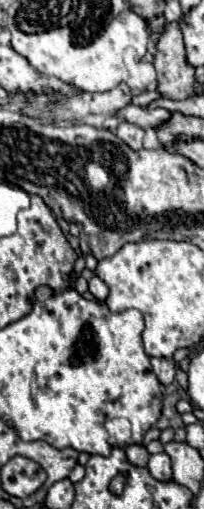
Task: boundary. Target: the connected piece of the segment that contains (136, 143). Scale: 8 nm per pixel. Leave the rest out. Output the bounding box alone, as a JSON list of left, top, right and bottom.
[116,120,144,150]

